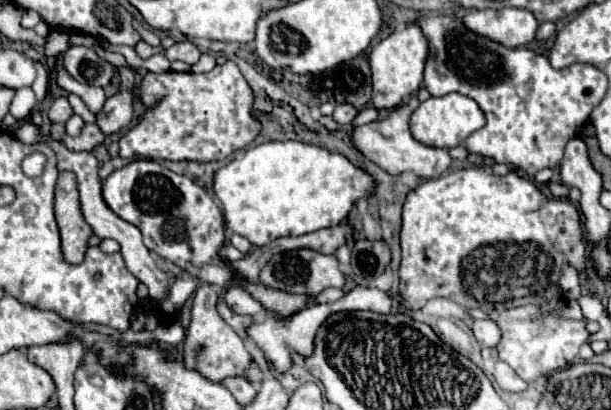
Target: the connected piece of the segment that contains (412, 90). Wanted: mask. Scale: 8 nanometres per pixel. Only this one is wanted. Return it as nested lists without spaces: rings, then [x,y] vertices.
[[[408,24],[402,30],[394,30],[390,36],[380,40],[370,52],[370,68],[372,68],[372,104],[376,108],[396,108],[408,96],[418,94],[424,80],[424,66],[428,58],[428,40],[422,34],[418,24]]]

